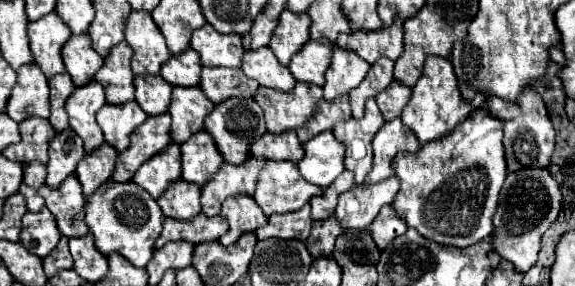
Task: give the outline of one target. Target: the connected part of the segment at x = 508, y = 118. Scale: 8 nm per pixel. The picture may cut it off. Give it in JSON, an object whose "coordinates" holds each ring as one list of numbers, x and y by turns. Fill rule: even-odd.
{"coordinates":[[525,89,519,99,515,101,503,101,501,97,489,97,487,99,489,111,503,111,503,147,505,147,505,159,509,171,519,171,523,167,547,167,553,147,555,147,555,129,547,115,545,103,541,95,533,89]]}

